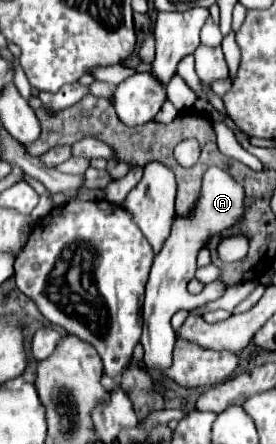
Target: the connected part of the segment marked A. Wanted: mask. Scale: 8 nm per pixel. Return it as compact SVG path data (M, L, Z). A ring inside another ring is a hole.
M211 167L207 169L207 173L203 175L203 189L201 189L201 197L195 205L195 211L191 213L191 219L187 217L177 217L173 227L171 227L171 235L167 237L167 241L163 243L161 253L155 257L153 267L151 267L151 275L145 287L145 301L143 301L143 335L141 335L141 345L145 347L145 365L149 369L149 375L153 379L153 391L157 395L163 395L161 389L165 389L165 375L163 371L171 367L173 361L173 347L175 347L175 331L171 327L171 317L179 311L191 311L199 305L205 305L217 297L221 297L225 293L225 285L223 283L209 283L205 285L205 289L199 295L191 295L187 291L187 283L189 279L193 279L195 275L195 259L199 249L203 247L205 239L211 237L213 233L225 231L229 229L235 221L239 221L243 215L243 189L241 185L237 185L233 181L233 177L229 177L225 171L221 171L219 167Z

